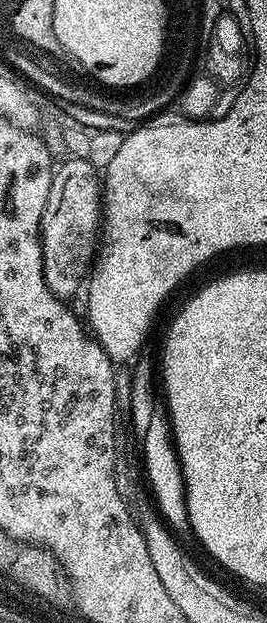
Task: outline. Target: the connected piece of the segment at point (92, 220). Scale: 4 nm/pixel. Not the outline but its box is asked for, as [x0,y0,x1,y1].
[41,157,103,300]

